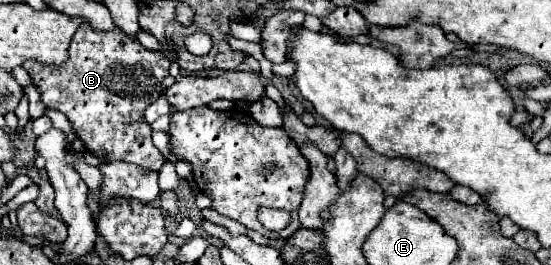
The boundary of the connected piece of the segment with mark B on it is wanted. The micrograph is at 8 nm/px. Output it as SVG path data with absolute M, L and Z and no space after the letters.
M86 22L76 30L68 52L70 58L64 66L48 66L48 64L38 64L34 60L22 64L22 68L32 78L32 84L38 88L40 100L46 104L46 108L54 108L66 114L78 138L102 162L132 162L146 170L160 170L166 160L160 154L160 150L156 150L156 146L152 144L150 138L152 128L144 120L144 110L160 98L164 90L162 80L168 76L170 62L160 52L146 50L138 40L128 38L118 28L100 32L92 30L92 26L86 26Z

